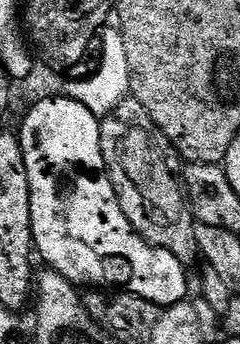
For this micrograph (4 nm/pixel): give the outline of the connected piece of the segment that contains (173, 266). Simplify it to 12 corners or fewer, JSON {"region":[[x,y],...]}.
{"region":[[73,98],[19,129],[33,245],[81,288],[186,301],[134,234],[99,118]]}

